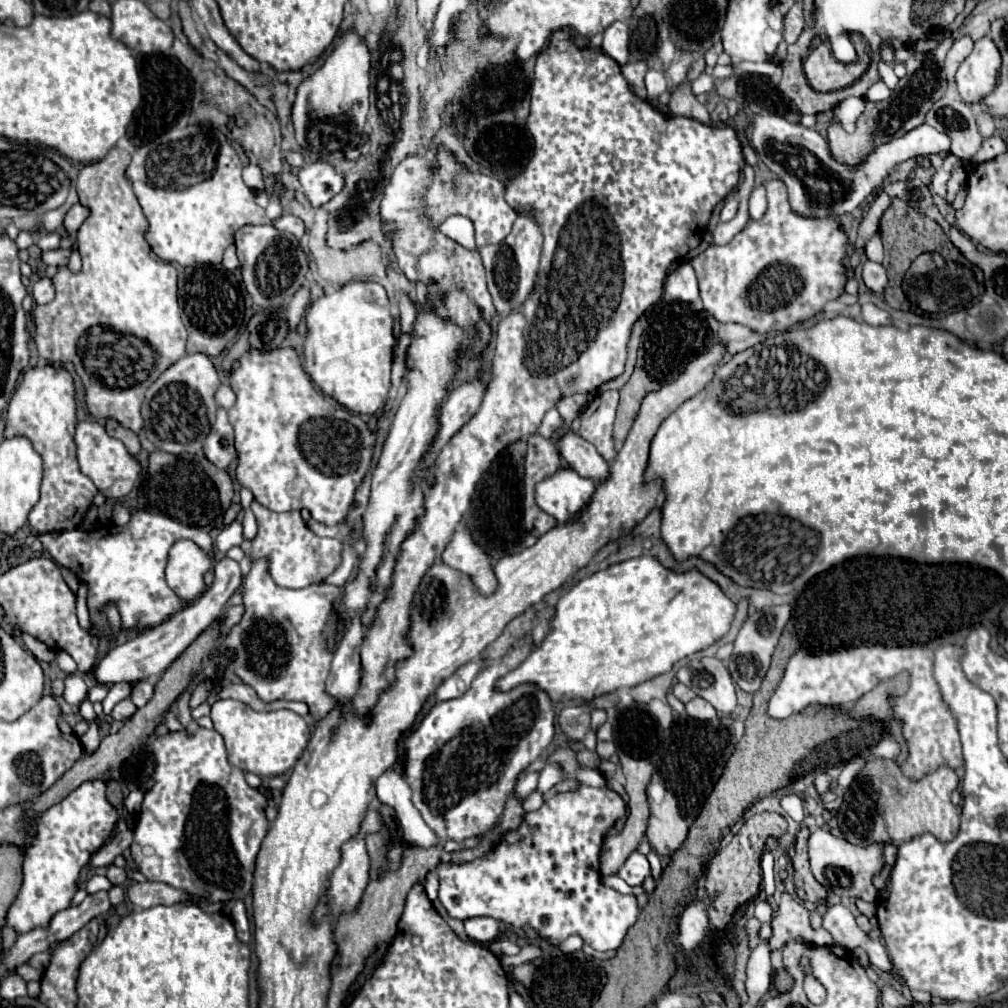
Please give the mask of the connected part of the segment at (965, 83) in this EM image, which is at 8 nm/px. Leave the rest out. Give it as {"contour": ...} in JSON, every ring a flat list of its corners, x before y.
{"contour":[[990,37,974,43,972,53,962,61,956,73,958,93,966,103,978,103,998,83,1000,53]]}

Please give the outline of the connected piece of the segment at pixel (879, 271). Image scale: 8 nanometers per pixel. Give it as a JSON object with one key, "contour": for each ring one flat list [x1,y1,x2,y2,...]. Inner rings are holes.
{"contour":[[866,261,862,267,862,281,864,285,874,291,874,293,884,293,886,285,888,285,888,277,886,277,886,269,878,263]]}

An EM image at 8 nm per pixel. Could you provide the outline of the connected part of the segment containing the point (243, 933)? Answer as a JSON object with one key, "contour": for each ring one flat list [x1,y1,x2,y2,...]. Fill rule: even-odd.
{"contour":[[236,901,232,905,232,921,236,927,236,935,242,943,250,943,250,923,246,917,246,907,242,901]]}

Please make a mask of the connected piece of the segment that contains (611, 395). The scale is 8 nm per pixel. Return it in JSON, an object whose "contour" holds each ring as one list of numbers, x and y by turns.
{"contour":[[604,391,596,395,588,403,586,411,580,415,582,425,578,433,586,441,590,441,606,461,612,461,616,457,616,443,612,437,616,407,618,407,618,391]]}

